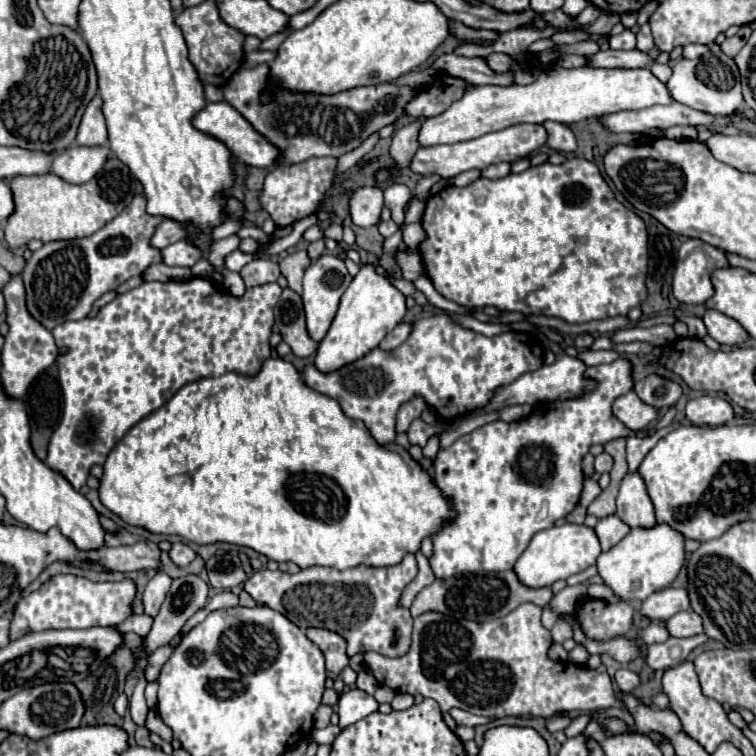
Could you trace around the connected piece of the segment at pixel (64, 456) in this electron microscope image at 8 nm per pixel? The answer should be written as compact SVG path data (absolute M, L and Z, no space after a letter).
M191 277L187 281L171 279L165 283L145 281L143 285L117 295L111 303L101 307L95 317L57 325L53 329L55 343L57 347L67 349L67 353L57 355L65 409L57 431L49 441L47 465L63 473L75 489L81 489L87 483L91 467L103 465L123 435L143 417L165 405L185 383L229 371L245 377L257 375L263 361L271 357L269 337L273 333L273 307L279 295L281 287L277 283L249 287L243 297L235 297L205 277Z

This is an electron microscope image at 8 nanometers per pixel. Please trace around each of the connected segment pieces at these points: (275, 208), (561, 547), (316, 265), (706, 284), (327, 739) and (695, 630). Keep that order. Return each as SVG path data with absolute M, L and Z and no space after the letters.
M313 157L295 165L285 165L285 167L275 167L267 173L263 181L263 189L259 193L259 203L261 207L271 215L277 227L287 227L293 225L295 221L313 215L319 211L325 193L335 185L337 179L337 159L335 157Z
M563 523L543 529L531 539L529 547L515 563L515 573L521 579L521 583L525 583L527 587L549 587L557 579L567 579L573 573L585 571L597 561L599 555L601 555L601 543L595 529L587 525Z
M321 255L317 261L313 261L307 269L305 269L305 277L303 277L303 307L305 307L305 315L307 315L307 331L309 331L309 337L313 341L321 341L327 331L329 331L329 325L337 313L337 307L339 307L339 299L341 295L345 293L345 289L349 287L351 283L351 275L345 267L345 263L339 259L339 257L333 257L333 255Z
M687 239L679 251L673 295L685 305L703 305L715 293L711 273L723 267L729 267L725 251L701 239Z
M327 725L327 727L323 727L323 729L313 729L313 731L311 731L311 741L317 743L317 745L331 743L339 731L341 731L341 729L339 729L337 725Z
M681 611L667 621L667 631L673 637L691 637L703 633L703 621L695 611Z

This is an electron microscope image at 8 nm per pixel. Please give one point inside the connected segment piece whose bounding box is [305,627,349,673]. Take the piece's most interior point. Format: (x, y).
(332, 646)

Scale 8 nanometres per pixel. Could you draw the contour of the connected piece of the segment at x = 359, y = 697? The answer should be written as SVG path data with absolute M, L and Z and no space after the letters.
M349 689L341 695L337 703L337 713L339 713L339 727L345 729L347 725L357 723L359 719L371 715L377 711L379 703L375 701L373 695L361 691L361 689Z

